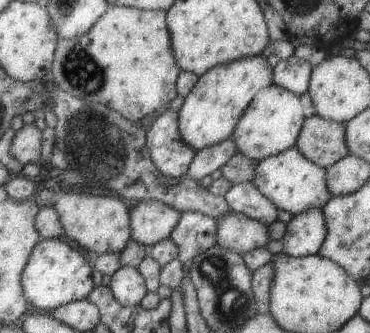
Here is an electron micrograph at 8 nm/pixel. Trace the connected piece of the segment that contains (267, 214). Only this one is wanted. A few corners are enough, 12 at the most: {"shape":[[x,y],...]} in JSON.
{"shape":[[251,181],[233,184],[223,198],[230,210],[266,227],[278,209]]}

